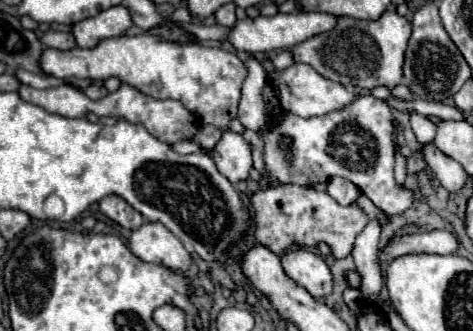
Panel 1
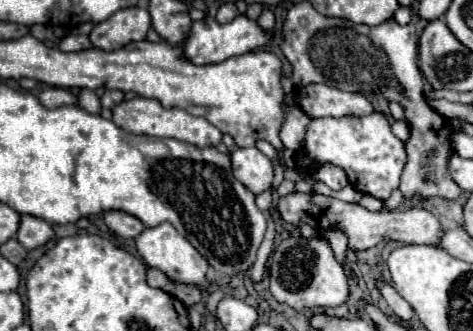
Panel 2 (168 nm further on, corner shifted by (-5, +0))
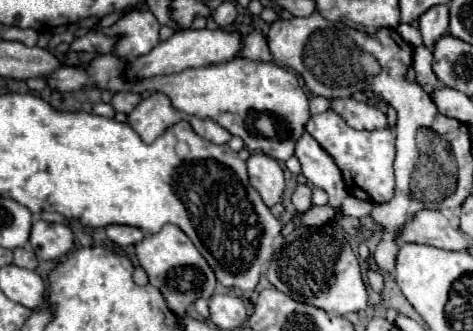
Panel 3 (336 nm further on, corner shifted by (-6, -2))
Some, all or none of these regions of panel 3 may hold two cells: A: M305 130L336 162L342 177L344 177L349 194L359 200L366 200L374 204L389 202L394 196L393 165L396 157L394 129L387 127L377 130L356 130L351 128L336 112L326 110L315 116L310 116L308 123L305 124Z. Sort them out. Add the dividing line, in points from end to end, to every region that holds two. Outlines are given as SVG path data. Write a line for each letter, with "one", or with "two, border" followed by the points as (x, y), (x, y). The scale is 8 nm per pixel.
A: one

